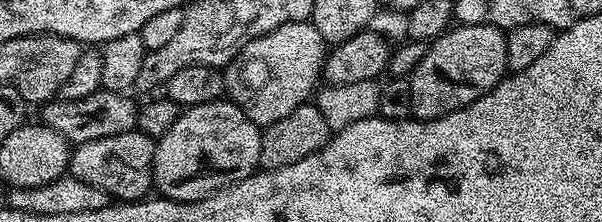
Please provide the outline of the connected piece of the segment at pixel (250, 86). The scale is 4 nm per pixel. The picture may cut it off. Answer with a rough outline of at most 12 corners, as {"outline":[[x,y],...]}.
{"outline":[[311,21],[251,39],[222,71],[263,129],[313,98],[324,38]]}

